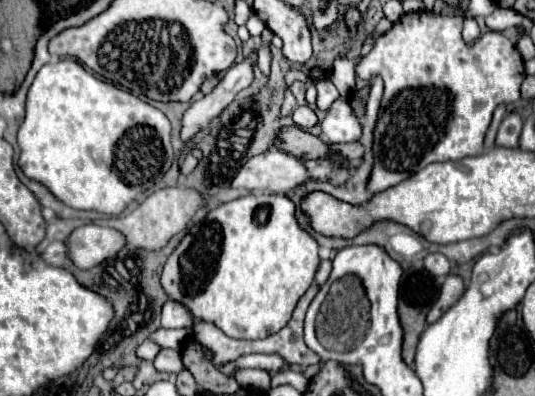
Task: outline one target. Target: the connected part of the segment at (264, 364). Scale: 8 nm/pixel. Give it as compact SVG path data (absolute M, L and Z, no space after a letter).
M247 354L235 360L237 368L261 368L267 372L279 372L287 362L279 354Z

